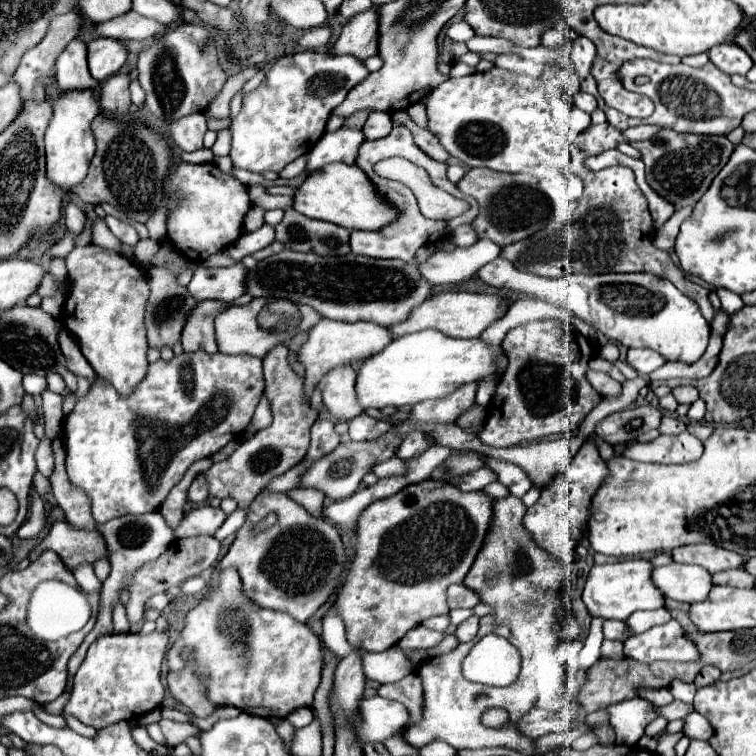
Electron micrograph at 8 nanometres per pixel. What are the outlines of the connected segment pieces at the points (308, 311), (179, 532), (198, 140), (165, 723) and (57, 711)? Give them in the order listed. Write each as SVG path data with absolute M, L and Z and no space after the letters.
M299 305L299 311L301 313L301 322L297 328L297 332L308 332L312 326L318 324L318 320L322 318L314 308L310 308L308 305Z
M212 506L192 508L190 512L184 514L180 524L174 528L174 538L214 534L224 520L226 520L226 514L220 508L212 508Z
M192 114L192 116L180 118L180 120L174 120L168 124L168 134L182 152L200 150L204 132L206 132L204 114Z
M160 720L160 728L162 728L162 734L166 736L168 748L174 748L176 744L186 742L186 738L190 738L190 736L198 738L198 734L202 732L194 724L182 724L182 722L174 722L174 720Z
M64 692L56 700L45 705L46 711L51 715L60 715L68 702L70 695L71 693Z

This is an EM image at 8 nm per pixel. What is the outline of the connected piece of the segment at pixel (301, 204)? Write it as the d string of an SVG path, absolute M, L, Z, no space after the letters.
M328 164L322 170L310 174L296 190L294 210L308 218L326 220L348 230L382 230L398 220L400 214L400 210L392 206L386 196L378 194L370 178L358 166L350 164Z

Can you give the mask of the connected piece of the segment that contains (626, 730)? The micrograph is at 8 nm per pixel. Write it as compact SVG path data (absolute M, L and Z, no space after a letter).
M632 698L608 706L606 712L610 714L610 724L616 730L616 742L628 746L634 746L644 736L644 728L658 718L654 704L644 698Z

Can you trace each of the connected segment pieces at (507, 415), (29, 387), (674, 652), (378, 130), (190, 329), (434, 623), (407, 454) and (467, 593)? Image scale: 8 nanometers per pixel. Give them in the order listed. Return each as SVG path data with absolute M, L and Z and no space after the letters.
M558 320L518 326L506 334L502 348L508 354L508 366L500 376L494 400L488 404L488 420L478 434L482 444L494 448L508 448L526 440L576 430L600 402L598 392L584 378L588 360L596 354L610 362L618 358L618 346L614 342L604 344L596 352L584 336L570 336L568 326Z
M24 376L24 390L28 392L28 394L32 394L32 396L38 396L38 394L42 394L42 390L44 388L48 388L48 384L46 384L46 378L40 378L40 376Z
M676 620L634 634L624 642L624 654L636 662L696 662L698 646L686 636Z
M372 112L362 128L366 140L378 140L378 138L384 138L390 134L392 130L392 118L388 112Z
M206 300L198 302L196 308L190 312L190 318L186 318L186 326L182 328L182 348L184 352L196 352L206 350L208 354L218 352L216 334L214 334L214 318L230 308L228 302L218 300Z
M442 614L442 616L434 616L426 620L426 628L430 630L438 630L438 632L446 632L446 628L450 626L450 616Z
M414 432L408 435L398 447L395 456L408 460L408 458L414 458L414 456L420 456L426 448L430 448L434 444L434 440L426 434L420 434L420 432Z
M454 584L448 588L448 606L454 608L474 608L480 602L480 596L464 584Z

